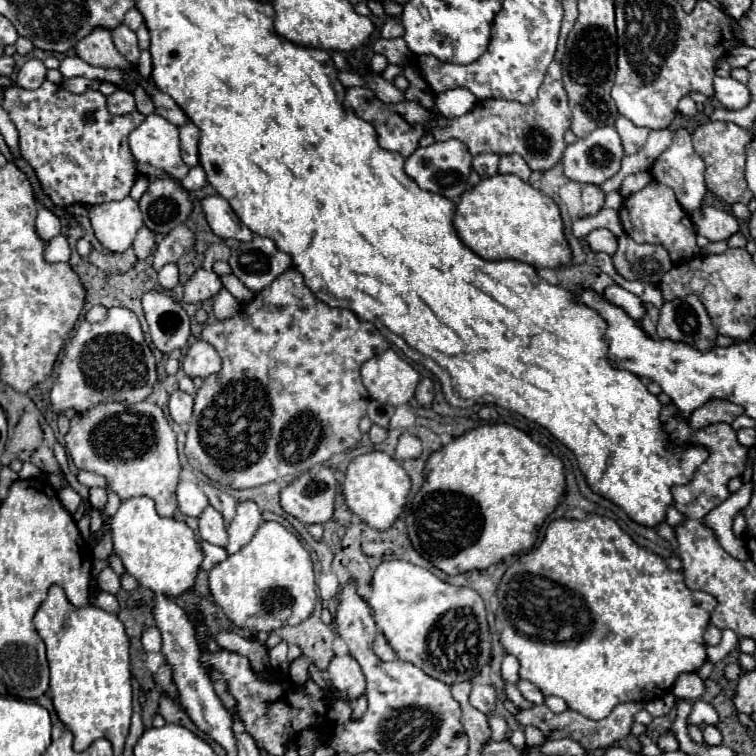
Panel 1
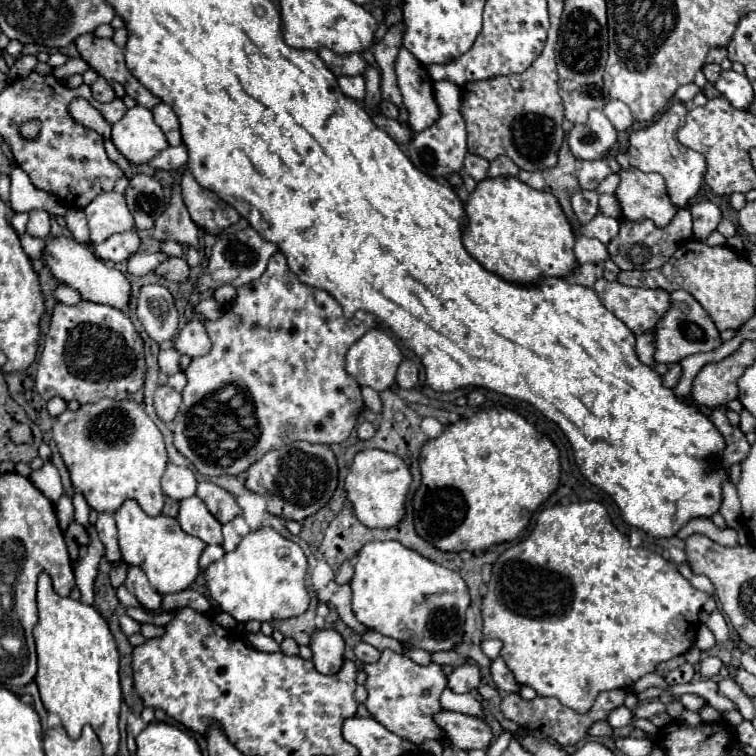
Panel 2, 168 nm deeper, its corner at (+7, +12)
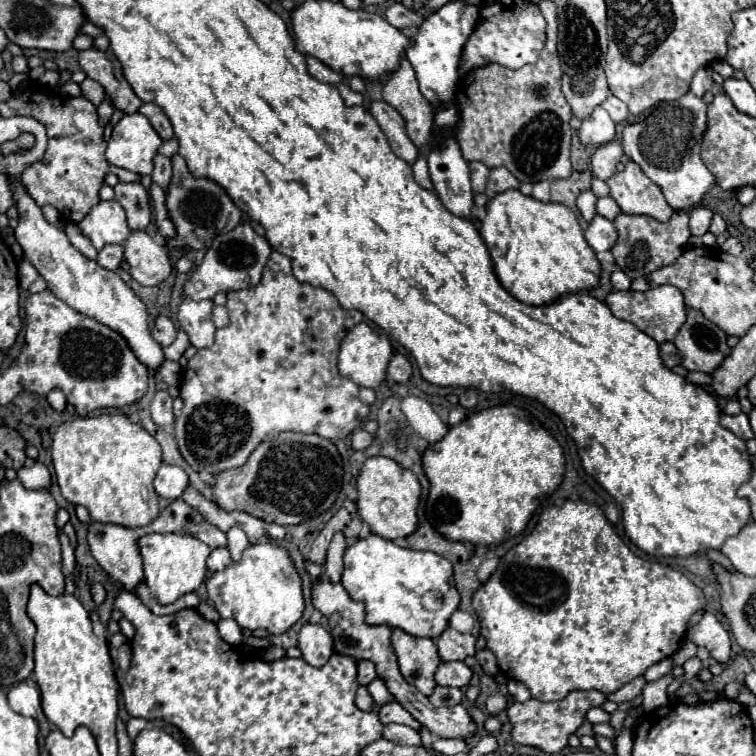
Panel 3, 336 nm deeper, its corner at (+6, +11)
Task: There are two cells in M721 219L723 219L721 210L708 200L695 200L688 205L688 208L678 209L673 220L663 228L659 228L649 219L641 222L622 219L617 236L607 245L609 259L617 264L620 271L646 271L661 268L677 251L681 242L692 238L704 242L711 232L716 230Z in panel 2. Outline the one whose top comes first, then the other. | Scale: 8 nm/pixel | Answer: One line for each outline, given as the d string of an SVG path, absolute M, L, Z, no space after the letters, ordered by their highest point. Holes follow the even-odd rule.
M695 200L688 205L692 217L692 237L700 242L707 240L723 219L721 210L708 200Z
M688 208L678 209L673 220L663 228L659 228L649 219L641 222L622 219L617 236L612 238L607 245L609 259L617 264L620 271L658 269L670 260L681 242L692 238L692 217Z

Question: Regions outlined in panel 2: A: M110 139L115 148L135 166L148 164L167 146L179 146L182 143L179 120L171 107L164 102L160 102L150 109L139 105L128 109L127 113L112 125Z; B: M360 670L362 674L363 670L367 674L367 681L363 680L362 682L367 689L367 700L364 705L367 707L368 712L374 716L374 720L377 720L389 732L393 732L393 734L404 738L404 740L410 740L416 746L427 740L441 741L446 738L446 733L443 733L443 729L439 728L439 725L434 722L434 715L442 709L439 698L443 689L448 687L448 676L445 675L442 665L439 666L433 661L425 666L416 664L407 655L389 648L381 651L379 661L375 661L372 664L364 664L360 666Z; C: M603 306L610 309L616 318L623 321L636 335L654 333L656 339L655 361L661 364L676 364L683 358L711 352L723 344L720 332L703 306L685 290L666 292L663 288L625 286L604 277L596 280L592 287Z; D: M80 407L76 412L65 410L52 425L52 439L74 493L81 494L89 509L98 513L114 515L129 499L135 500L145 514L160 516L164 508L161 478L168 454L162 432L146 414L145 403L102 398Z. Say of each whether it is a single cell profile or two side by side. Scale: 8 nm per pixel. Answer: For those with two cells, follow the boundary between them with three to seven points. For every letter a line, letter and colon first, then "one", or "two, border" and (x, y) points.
A: two, border (150, 109), (154, 122), (170, 145)
B: one
C: two, border (670, 293), (670, 305), (659, 318), (655, 325), (654, 333)
D: one

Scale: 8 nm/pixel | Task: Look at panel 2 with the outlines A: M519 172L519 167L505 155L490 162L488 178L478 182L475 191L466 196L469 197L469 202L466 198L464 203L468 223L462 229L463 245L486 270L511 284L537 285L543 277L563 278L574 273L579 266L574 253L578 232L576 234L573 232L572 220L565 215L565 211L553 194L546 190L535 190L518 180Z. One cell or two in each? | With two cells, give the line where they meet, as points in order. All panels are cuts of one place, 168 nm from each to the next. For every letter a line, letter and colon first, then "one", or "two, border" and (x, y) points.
A: two, border (488, 178), (499, 175), (516, 178)

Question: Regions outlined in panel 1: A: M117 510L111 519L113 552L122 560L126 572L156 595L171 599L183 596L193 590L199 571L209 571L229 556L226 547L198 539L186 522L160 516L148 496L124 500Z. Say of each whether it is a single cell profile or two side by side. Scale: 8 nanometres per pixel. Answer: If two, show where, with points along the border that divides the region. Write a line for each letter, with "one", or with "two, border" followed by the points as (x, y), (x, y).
A: two, border (198, 539), (197, 546), (202, 554), (202, 559), (198, 566), (199, 570)

